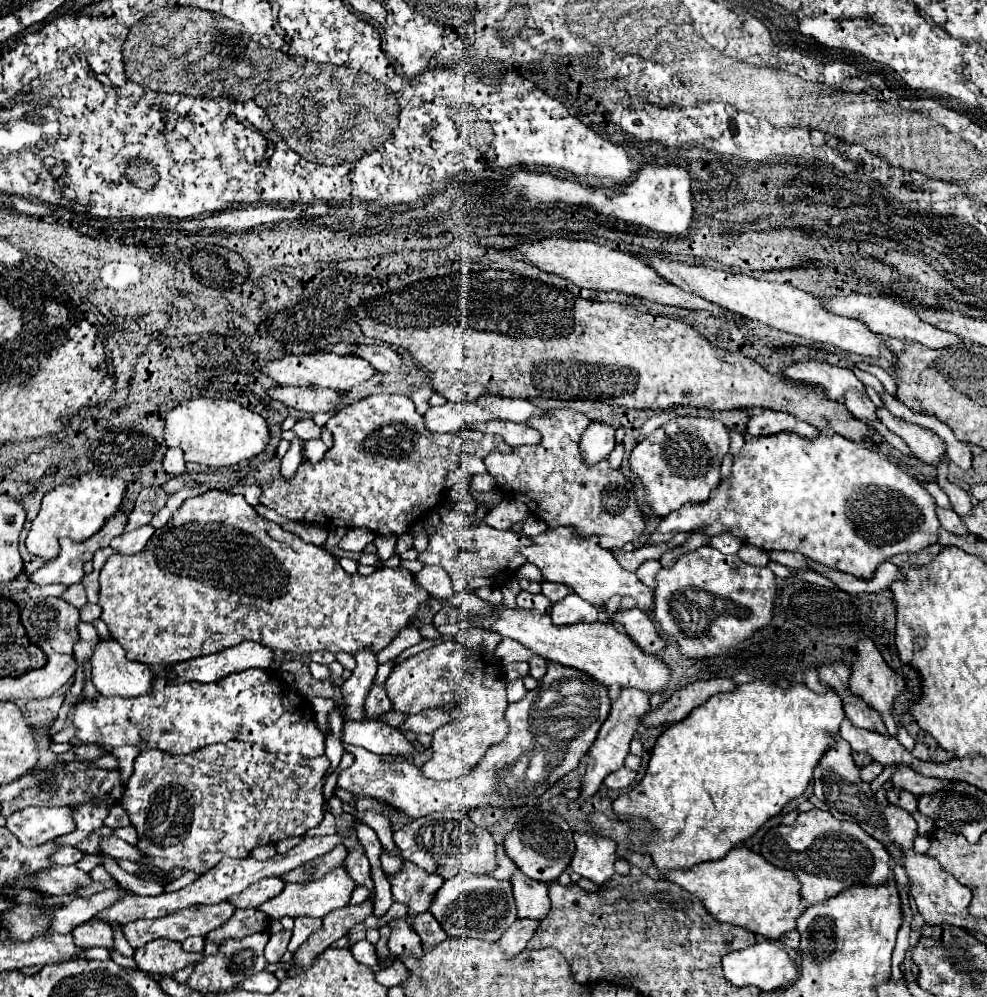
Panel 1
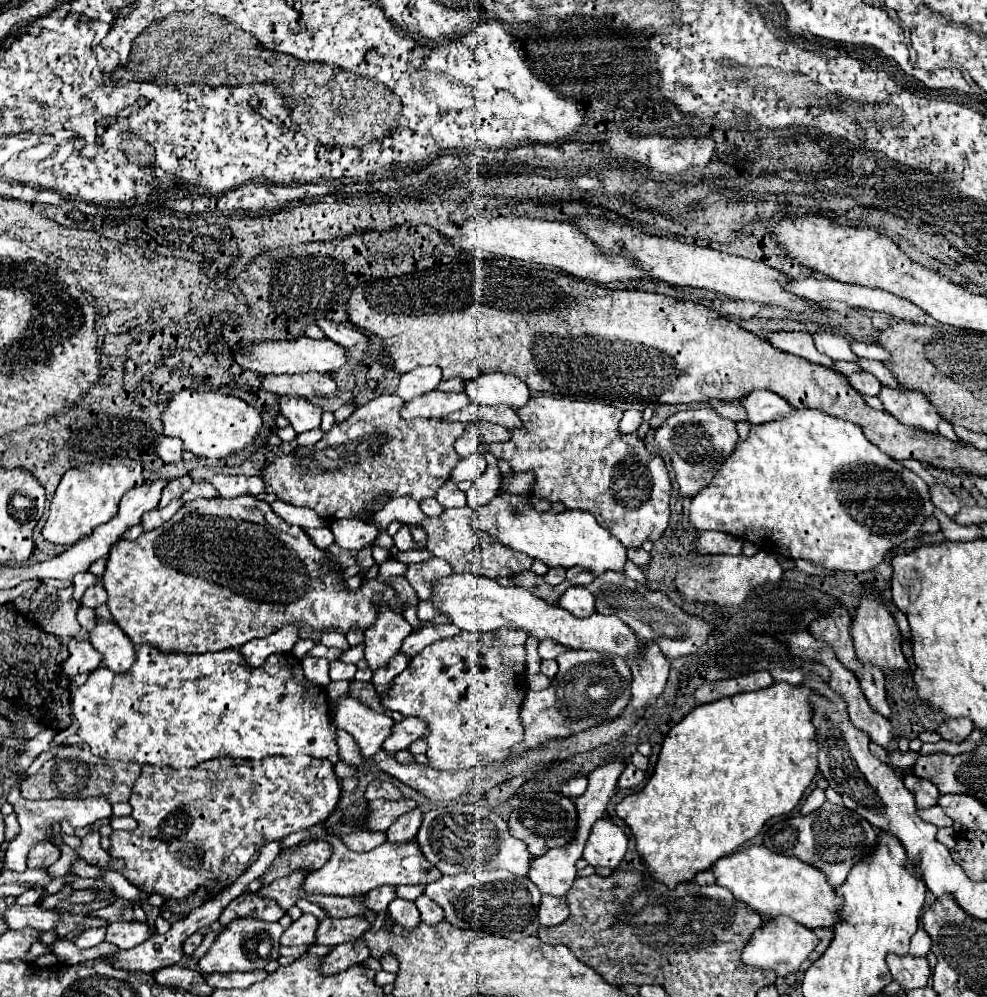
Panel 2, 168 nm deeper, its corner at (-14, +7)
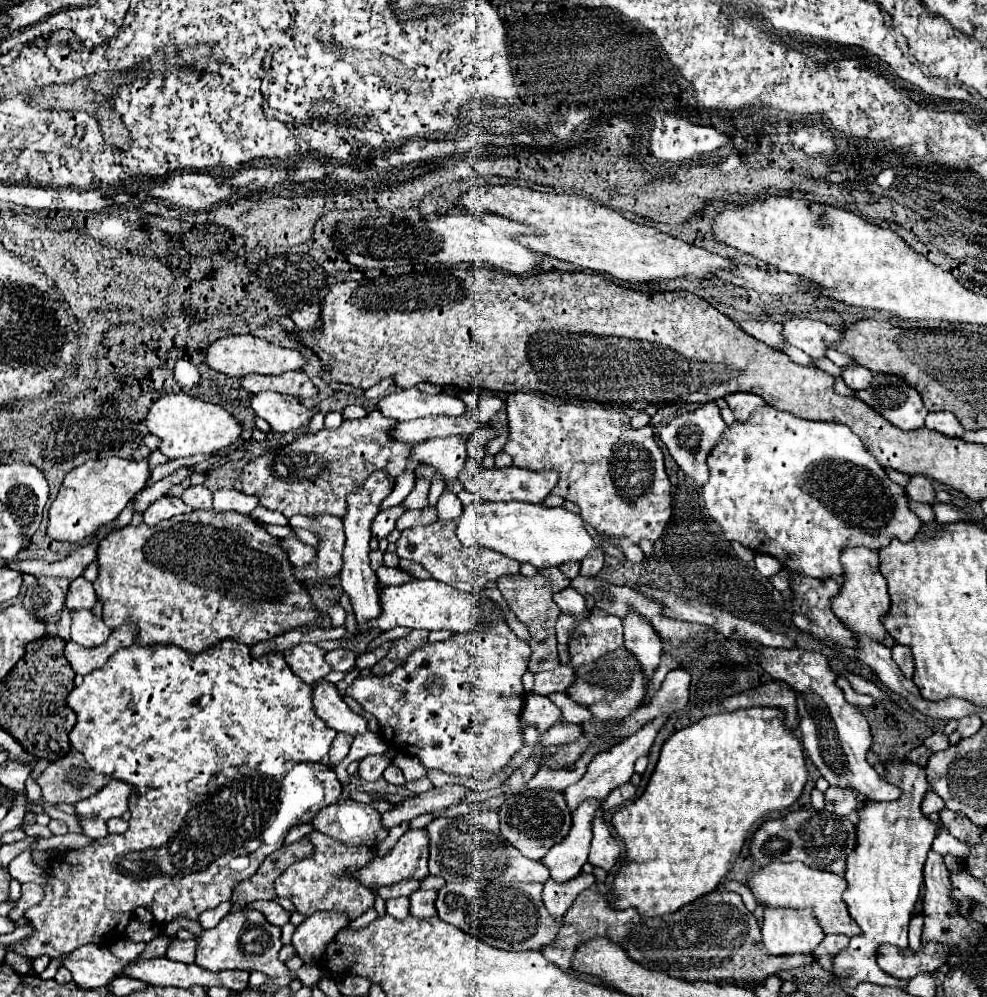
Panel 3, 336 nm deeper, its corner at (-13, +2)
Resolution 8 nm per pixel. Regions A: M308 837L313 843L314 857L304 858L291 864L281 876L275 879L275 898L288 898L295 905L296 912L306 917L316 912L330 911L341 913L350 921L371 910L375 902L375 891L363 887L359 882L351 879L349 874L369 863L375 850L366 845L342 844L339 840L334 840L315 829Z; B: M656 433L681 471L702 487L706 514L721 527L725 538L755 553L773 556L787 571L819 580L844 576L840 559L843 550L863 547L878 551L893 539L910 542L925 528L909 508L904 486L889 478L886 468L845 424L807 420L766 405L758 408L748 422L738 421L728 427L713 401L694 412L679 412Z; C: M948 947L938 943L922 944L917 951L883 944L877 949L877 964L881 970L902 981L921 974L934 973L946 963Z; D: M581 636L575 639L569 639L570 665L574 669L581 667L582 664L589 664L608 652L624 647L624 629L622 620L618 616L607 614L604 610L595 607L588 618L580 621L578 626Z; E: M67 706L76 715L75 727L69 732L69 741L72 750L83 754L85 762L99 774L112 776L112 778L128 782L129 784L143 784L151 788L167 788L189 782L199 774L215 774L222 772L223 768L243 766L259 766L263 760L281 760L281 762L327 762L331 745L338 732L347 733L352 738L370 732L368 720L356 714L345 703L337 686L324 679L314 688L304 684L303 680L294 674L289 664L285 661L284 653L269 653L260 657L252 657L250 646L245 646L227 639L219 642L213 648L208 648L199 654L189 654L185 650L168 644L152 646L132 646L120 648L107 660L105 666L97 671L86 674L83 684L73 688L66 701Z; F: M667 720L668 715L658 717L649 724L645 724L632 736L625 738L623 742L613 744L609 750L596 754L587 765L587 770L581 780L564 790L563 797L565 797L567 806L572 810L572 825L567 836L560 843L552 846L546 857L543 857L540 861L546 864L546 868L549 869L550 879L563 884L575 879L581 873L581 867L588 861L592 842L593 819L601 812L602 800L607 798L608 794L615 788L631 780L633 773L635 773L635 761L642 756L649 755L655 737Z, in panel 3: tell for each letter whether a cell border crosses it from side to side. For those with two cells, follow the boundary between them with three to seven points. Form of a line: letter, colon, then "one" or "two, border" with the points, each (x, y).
A: one
B: two, border (727, 426), (720, 440), (710, 450), (706, 458), (709, 475), (706, 482), (701, 486)
C: one
D: one
E: two, border (312, 688), (313, 710), (337, 733)
F: two, border (601, 800), (587, 798), (572, 811)

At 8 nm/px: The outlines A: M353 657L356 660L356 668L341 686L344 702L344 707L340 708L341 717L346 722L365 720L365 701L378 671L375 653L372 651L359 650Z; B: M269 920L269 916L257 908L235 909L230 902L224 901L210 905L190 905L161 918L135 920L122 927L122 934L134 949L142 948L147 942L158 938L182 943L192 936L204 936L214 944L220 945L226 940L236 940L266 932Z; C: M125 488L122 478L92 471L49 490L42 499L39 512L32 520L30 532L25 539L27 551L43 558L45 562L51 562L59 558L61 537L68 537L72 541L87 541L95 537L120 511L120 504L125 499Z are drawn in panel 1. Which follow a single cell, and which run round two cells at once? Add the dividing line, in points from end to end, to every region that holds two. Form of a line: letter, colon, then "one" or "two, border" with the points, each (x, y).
A: one
B: two, border (235, 909), (224, 923), (216, 926), (205, 937)
C: one

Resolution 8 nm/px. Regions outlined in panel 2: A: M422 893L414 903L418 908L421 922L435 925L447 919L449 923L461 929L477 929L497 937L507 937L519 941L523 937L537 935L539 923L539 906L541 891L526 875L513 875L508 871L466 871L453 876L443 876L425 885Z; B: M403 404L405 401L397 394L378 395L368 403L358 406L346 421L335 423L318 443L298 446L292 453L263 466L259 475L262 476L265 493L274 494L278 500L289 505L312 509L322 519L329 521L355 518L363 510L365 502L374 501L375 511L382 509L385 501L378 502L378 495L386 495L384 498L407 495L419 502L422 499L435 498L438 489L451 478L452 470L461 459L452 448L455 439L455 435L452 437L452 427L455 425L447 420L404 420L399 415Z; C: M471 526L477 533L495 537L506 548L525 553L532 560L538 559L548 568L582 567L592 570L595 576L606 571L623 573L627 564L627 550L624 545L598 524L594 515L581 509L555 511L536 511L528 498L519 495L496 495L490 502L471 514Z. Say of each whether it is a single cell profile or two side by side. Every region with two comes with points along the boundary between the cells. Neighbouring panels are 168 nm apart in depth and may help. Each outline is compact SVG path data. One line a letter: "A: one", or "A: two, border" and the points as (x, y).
A: two, border (424, 893), (443, 910), (444, 917)
B: one
C: one

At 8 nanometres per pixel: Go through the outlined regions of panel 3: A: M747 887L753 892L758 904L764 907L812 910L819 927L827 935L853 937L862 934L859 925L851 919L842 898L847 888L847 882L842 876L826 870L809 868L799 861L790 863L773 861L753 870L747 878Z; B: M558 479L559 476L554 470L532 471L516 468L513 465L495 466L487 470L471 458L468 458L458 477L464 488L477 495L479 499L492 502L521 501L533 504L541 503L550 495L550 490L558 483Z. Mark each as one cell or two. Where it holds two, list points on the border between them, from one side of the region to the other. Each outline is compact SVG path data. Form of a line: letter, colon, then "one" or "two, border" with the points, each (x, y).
A: one
B: one

